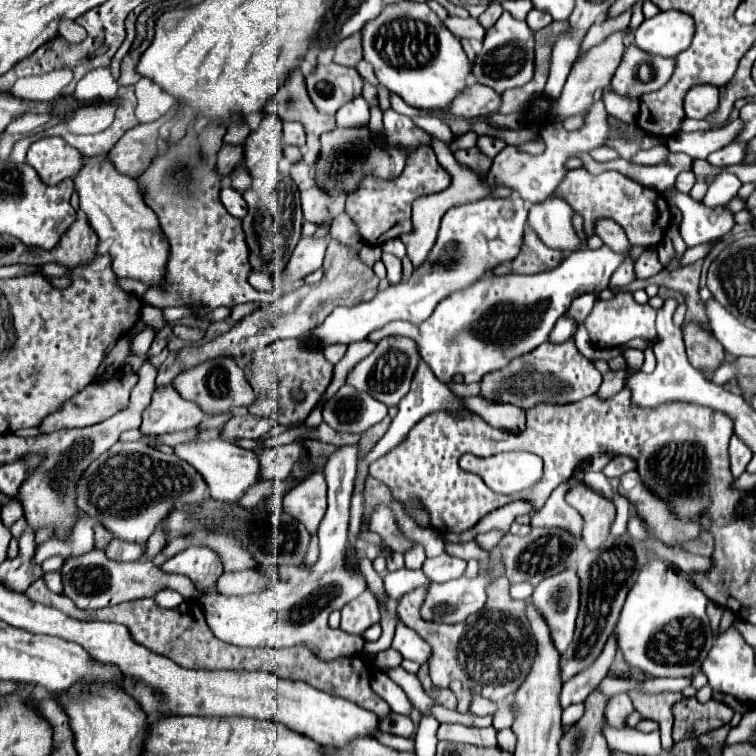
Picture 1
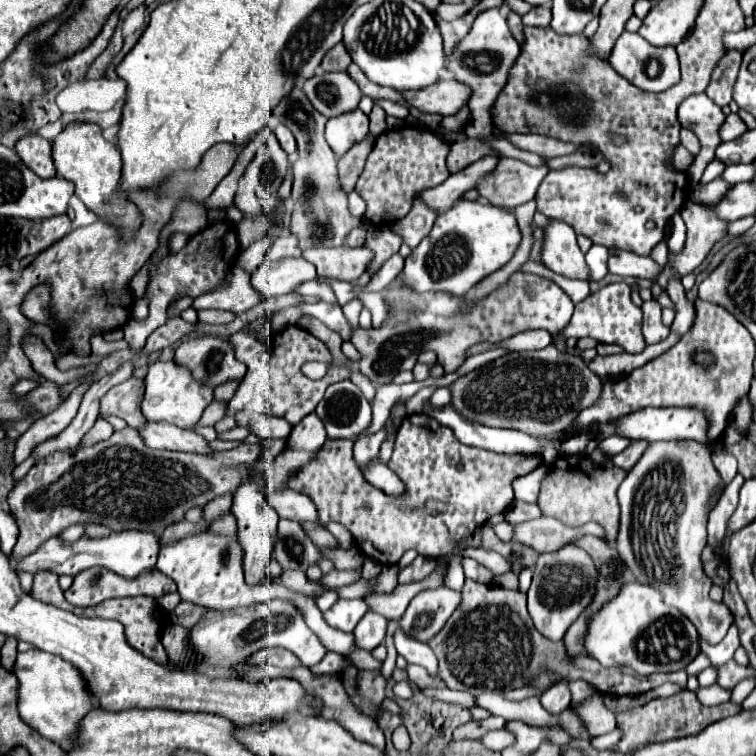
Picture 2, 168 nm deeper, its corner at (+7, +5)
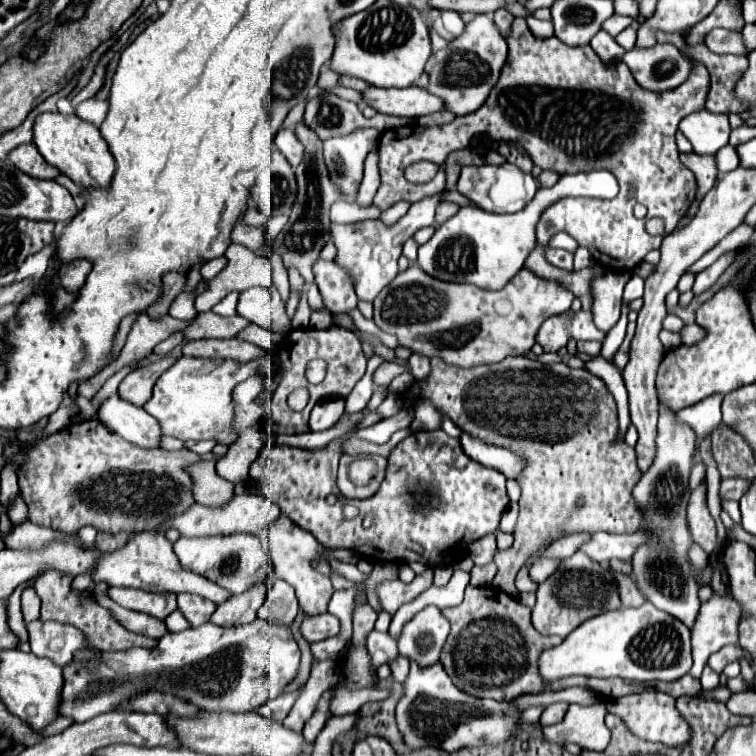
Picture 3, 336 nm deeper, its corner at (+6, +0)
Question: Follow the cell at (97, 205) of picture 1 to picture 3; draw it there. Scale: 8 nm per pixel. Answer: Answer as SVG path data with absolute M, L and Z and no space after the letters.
M41 113L33 123L33 143L39 153L61 173L71 177L81 187L107 187L113 177L113 155L99 129L77 115Z

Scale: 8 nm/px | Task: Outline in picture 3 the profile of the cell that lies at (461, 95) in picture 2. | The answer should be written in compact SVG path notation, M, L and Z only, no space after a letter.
M369 85L363 93L365 105L373 107L377 113L383 115L397 115L397 117L421 117L435 111L443 111L441 99L429 95L429 91L419 87L405 87L405 89L381 89Z

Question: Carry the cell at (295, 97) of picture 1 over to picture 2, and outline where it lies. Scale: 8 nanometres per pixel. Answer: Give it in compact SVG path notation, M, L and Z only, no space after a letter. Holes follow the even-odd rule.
M294 86L292 92L290 92L288 96L284 96L284 98L276 104L274 116L276 116L282 124L286 124L286 126L292 130L292 134L294 134L294 138L296 138L296 142L298 142L298 160L296 160L294 166L292 166L292 170L294 170L294 188L292 188L292 200L290 200L290 202L292 202L292 214L300 214L300 210L308 210L308 214L318 216L316 222L312 222L312 216L294 216L294 230L298 230L298 232L294 232L294 234L296 234L298 240L300 240L300 248L304 250L304 246L320 246L320 244L324 244L324 246L344 246L346 236L350 234L350 230L356 228L356 226L362 226L362 224L364 224L364 218L352 218L352 216L348 214L348 200L346 200L346 194L338 188L338 182L336 182L336 158L334 158L332 148L328 146L326 138L324 138L324 126L326 126L326 120L328 120L328 118L326 118L324 114L320 114L320 112L310 104L310 100L306 98L306 94L304 94L298 86ZM316 228L318 228L318 230L322 228L320 244L316 242Z

